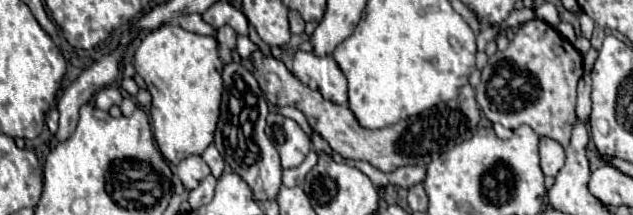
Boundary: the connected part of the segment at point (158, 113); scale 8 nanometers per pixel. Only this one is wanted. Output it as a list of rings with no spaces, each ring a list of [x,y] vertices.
[[[163,24],[141,38],[133,66],[153,96],[153,136],[161,154],[173,166],[189,154],[203,154],[213,142],[223,92],[223,80],[217,70],[223,66],[217,56],[217,40],[187,32],[175,24]]]

